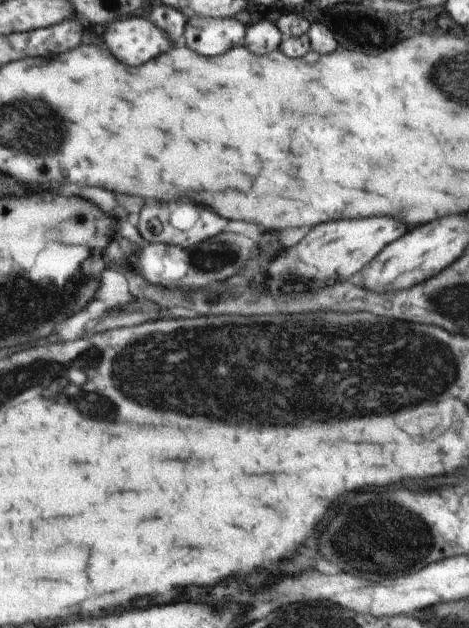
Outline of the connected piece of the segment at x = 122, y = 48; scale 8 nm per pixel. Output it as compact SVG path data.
M126 17L105 26L104 44L120 62L140 66L158 54L172 50L169 36L149 19Z

